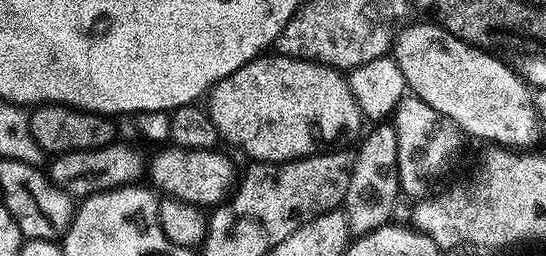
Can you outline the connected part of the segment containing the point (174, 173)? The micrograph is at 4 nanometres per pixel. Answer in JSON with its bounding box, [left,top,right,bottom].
[149,146,239,210]

